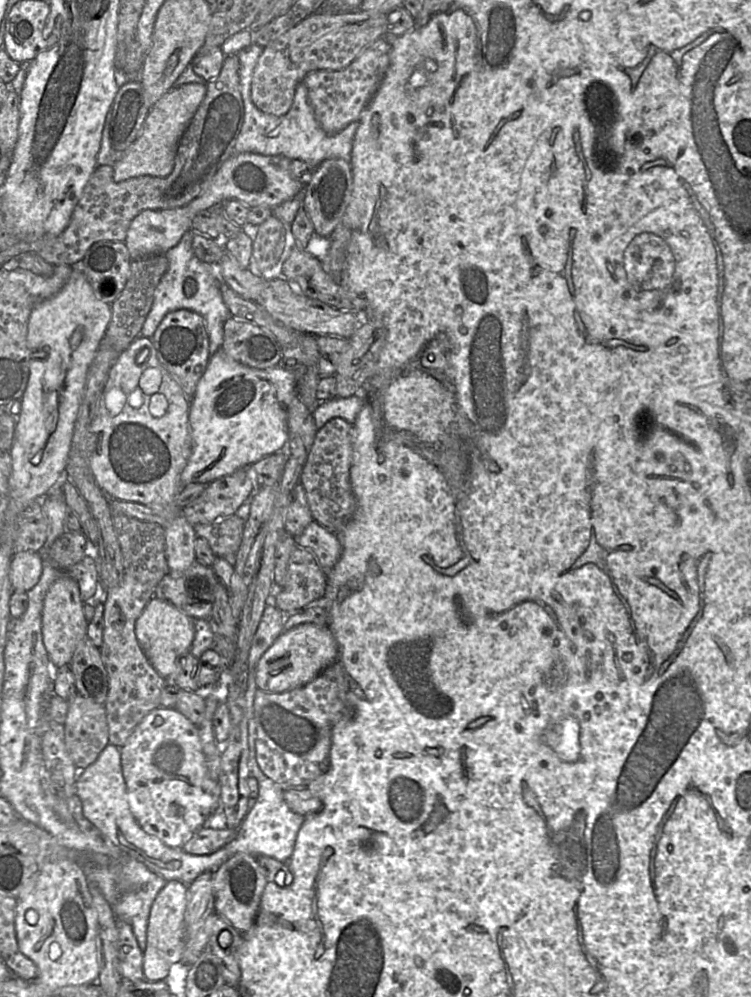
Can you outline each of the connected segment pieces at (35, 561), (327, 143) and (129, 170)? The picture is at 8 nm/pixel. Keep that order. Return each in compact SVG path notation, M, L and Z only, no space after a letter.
M22 551L14 554L9 568L13 592L28 592L41 576L43 560L39 552Z
M253 43L237 53L240 90L244 105L244 121L235 144L234 154L257 153L265 156L277 155L291 160L303 160L313 165L318 165L327 159L343 159L350 164L354 138L359 122L350 123L338 133L326 133L316 121L303 81L297 85L292 105L283 116L278 117L264 113L253 103L251 98L251 82L255 66L262 54L263 48Z
M188 83L174 86L150 109L143 129L124 156L114 165L116 182L139 176L166 177L173 168L178 144L198 107L204 99L207 86L201 83Z

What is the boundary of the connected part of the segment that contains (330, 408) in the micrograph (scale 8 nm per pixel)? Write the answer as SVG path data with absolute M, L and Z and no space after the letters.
M353 395L319 403L313 410L316 427L320 429L334 418L345 419L353 425L367 399L369 399L368 395Z

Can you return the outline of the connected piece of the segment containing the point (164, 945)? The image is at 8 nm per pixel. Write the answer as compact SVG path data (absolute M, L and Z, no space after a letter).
M170 880L155 898L148 920L147 941L143 951L143 975L147 981L161 981L170 967L182 960L185 947L185 921L188 885Z

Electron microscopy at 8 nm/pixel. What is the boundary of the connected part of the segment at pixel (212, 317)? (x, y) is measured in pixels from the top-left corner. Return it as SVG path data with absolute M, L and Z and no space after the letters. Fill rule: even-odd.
M193 229L187 231L180 242L165 253L168 269L156 287L153 304L140 335L151 338L168 313L179 309L188 309L200 314L205 319L209 336L209 351L213 355L221 349L224 325L231 314L222 297L220 283L224 283L224 281L218 273L218 266L201 261L193 251L192 244L195 233L197 232ZM187 279L193 279L196 282L195 292L191 296L184 293L184 284Z

